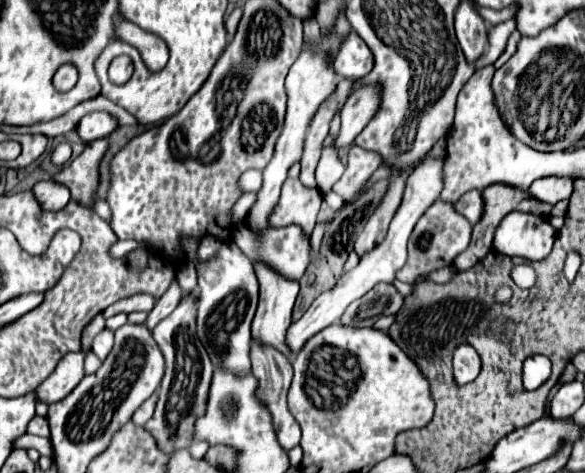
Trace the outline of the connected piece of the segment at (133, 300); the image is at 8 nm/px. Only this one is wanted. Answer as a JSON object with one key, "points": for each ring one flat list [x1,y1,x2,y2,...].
{"points":[[135,294,131,298,125,298,125,300,119,300,119,302,111,304,109,308,105,308,103,314,105,314,105,318,109,318,109,316,113,316,117,312,125,312,125,314,129,314,131,310,133,312,135,310,149,312,153,306,155,306,155,298,153,296,149,296,149,294]]}

